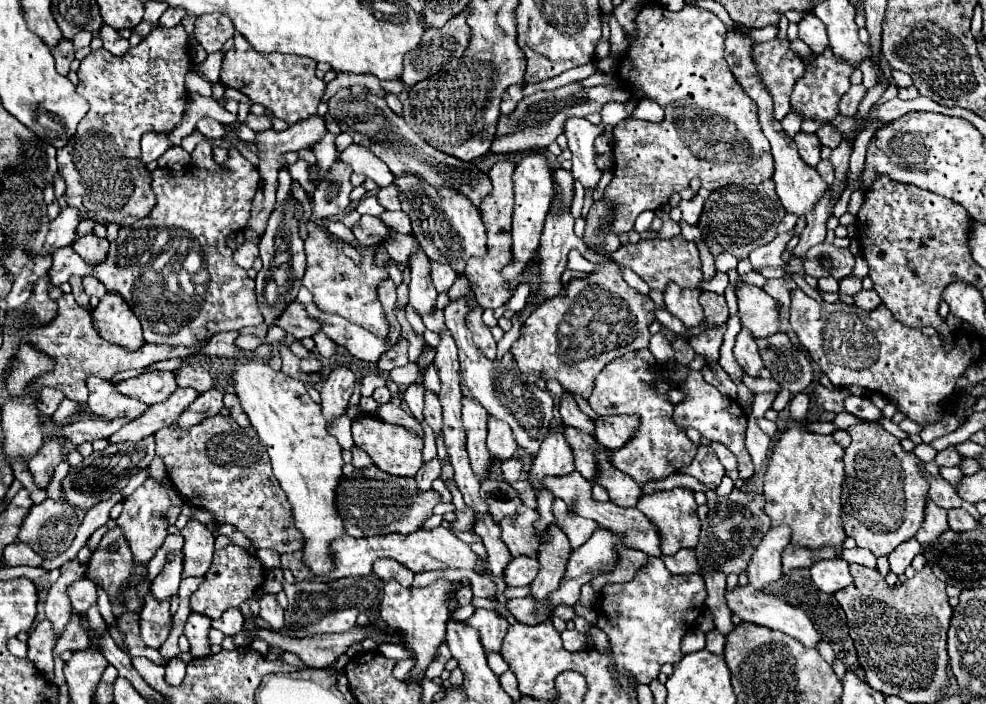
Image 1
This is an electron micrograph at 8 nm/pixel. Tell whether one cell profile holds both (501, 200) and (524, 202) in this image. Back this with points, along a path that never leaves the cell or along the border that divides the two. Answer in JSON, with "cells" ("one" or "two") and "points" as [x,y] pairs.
{"cells":"two","points":[[504,281],[501,271],[512,259],[511,229],[514,209],[514,183],[512,176],[516,165]]}

